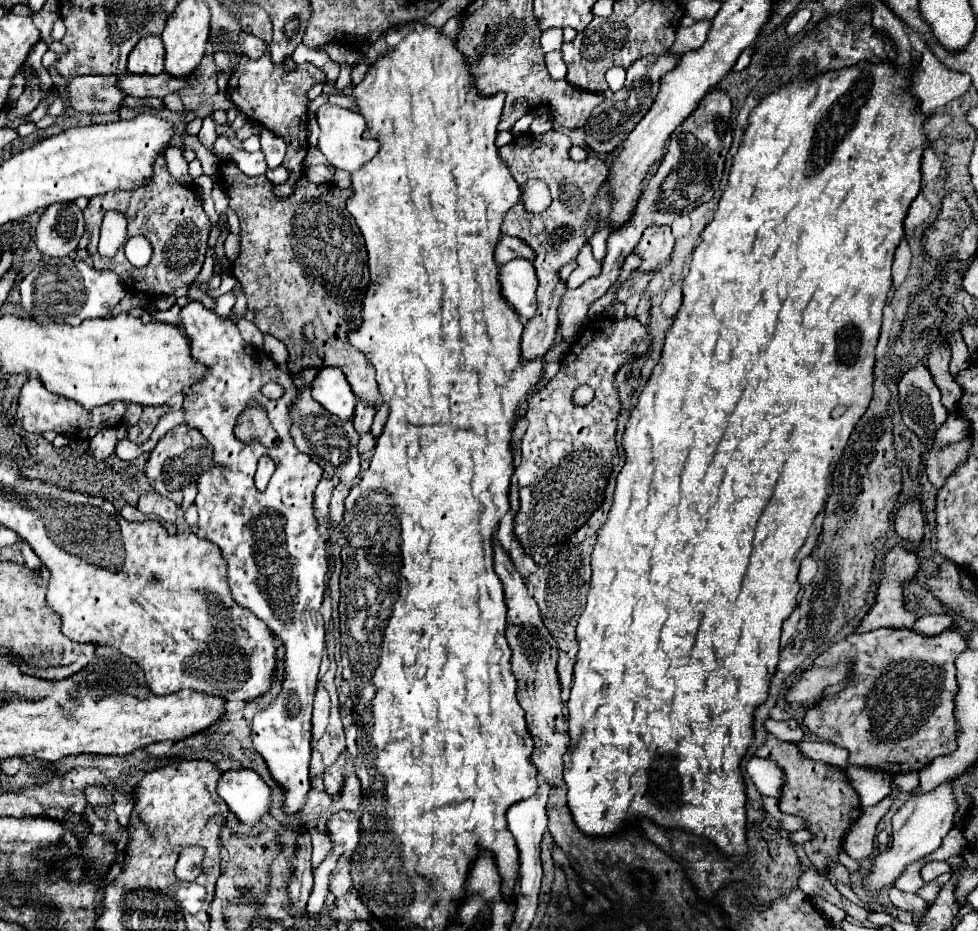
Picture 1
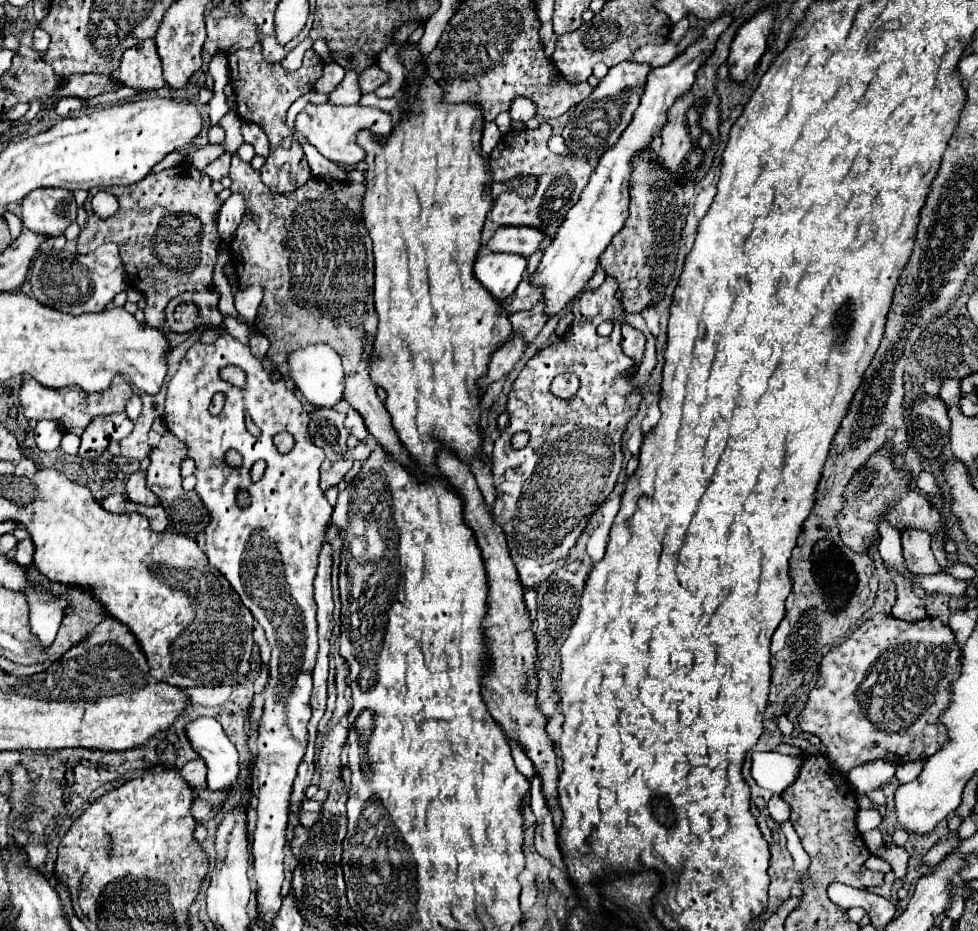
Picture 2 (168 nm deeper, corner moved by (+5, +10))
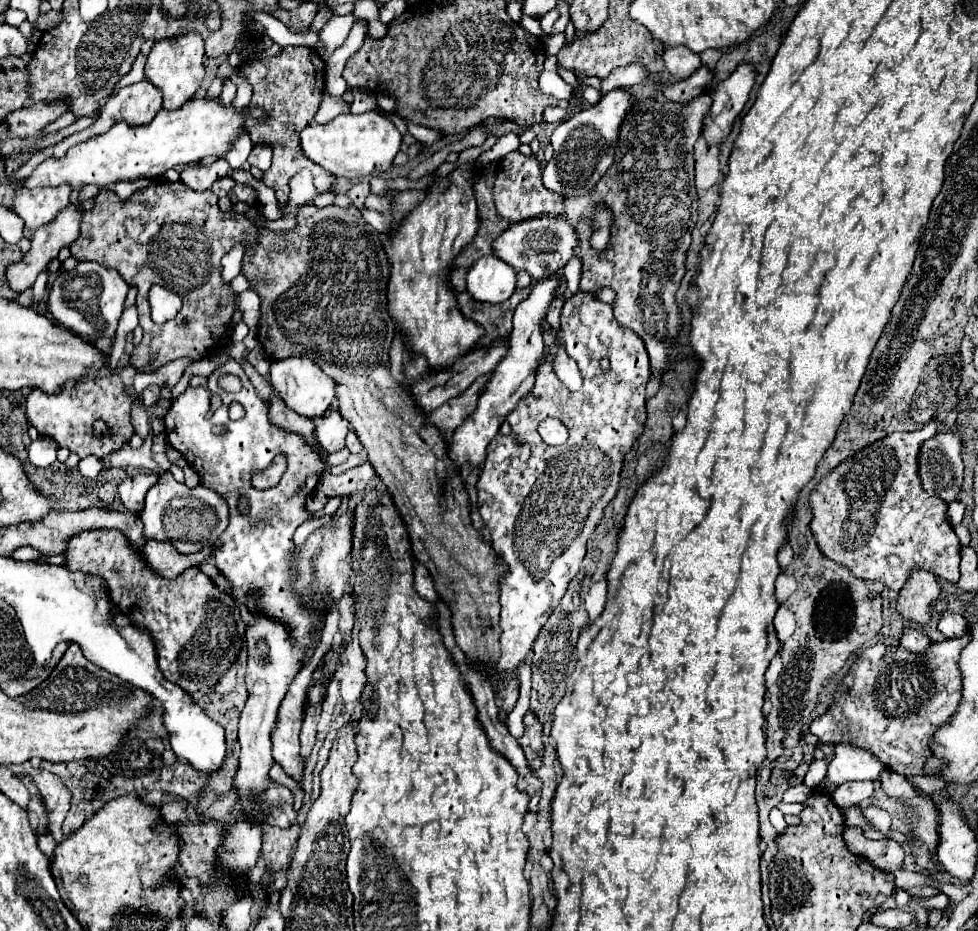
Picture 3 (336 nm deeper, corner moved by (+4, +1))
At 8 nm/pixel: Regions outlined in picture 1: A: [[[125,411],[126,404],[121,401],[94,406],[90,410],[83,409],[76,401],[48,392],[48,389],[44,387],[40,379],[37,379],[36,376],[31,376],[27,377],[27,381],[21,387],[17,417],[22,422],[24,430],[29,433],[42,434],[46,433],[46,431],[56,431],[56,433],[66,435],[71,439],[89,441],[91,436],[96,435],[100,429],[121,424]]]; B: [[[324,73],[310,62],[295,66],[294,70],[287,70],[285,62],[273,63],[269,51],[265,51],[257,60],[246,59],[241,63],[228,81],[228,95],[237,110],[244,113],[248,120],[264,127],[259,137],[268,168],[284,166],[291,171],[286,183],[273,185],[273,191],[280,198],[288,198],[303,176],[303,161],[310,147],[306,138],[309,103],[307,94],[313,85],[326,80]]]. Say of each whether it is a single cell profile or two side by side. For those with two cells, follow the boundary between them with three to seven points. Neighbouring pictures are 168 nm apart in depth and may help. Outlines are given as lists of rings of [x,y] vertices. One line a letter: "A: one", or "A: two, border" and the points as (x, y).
A: one
B: two, border (264, 128), (277, 134), (284, 142), (285, 149), (281, 162), (282, 165)

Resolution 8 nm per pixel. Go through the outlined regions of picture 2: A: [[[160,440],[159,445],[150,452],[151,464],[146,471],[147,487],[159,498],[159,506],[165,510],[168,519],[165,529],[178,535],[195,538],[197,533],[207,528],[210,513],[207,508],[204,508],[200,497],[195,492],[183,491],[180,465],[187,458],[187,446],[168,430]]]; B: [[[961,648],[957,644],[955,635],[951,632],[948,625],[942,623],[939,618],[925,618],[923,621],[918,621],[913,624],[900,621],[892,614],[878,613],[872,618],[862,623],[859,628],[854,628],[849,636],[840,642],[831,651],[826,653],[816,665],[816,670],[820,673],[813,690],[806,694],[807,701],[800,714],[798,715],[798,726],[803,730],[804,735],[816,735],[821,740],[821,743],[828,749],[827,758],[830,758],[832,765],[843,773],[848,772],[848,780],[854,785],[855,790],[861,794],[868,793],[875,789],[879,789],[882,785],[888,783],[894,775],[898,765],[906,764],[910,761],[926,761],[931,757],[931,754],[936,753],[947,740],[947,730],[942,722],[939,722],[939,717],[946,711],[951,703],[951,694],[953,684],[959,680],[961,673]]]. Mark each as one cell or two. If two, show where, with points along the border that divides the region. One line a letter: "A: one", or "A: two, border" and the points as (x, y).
A: one
B: two, border (896, 766), (888, 760), (876, 759), (859, 763), (847, 771)

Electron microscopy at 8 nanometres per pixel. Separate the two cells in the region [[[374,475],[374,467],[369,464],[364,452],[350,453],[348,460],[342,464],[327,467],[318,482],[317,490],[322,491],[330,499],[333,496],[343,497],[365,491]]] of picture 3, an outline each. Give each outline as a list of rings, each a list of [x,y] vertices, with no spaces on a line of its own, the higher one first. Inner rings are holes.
[[[364,452],[360,454],[350,453],[348,460],[342,462],[342,464],[328,466],[327,469],[330,470],[332,474],[339,475],[350,470],[351,468],[354,468],[355,466],[361,466],[363,462],[367,462],[367,457]]]
[[[369,461],[339,475],[334,475],[326,469],[318,482],[317,490],[322,491],[330,499],[333,496],[343,497],[344,495],[354,494],[354,492],[365,491],[374,475],[376,475],[376,472]]]

